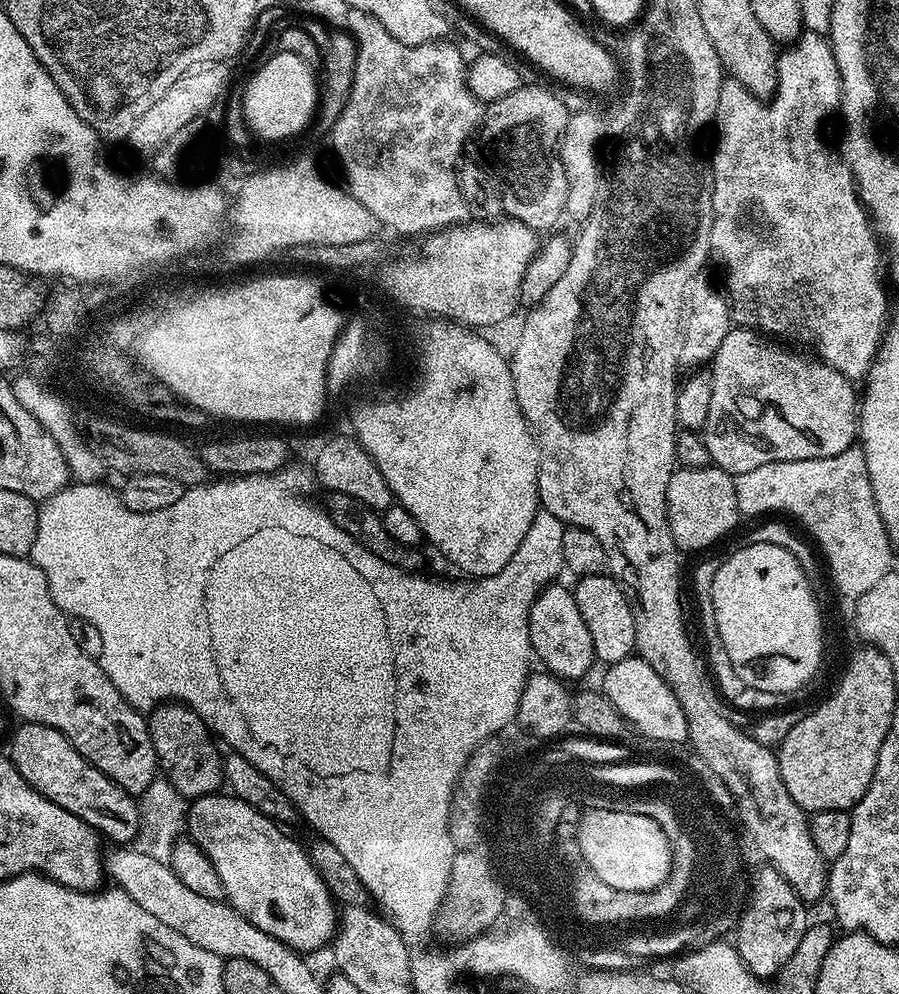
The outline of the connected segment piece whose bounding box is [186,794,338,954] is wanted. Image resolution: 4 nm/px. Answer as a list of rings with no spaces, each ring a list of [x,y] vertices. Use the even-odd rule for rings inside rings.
[[[231,794],[200,796],[188,804],[186,832],[213,864],[225,888],[224,900],[232,905],[258,930],[266,930],[270,938],[290,946],[295,952],[309,954],[326,945],[336,934],[338,904],[333,900],[312,864],[305,845],[300,845],[276,821],[258,814],[254,806],[242,802]]]

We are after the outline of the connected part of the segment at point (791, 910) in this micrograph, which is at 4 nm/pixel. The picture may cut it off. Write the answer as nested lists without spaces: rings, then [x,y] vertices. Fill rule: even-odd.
[[[760,866],[754,871],[754,886],[747,891],[746,903],[734,927],[734,947],[742,962],[759,978],[779,977],[780,971],[790,962],[798,942],[810,927],[809,909],[800,895],[771,866]]]

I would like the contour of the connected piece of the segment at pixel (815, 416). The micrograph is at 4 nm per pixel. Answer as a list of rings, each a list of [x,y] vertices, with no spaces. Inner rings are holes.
[[[739,326],[729,329],[725,336],[719,337],[720,345],[710,361],[714,391],[710,414],[706,414],[702,429],[706,450],[715,467],[735,478],[746,474],[746,470],[758,470],[758,466],[770,462],[830,458],[857,443],[858,392],[852,389],[853,381],[849,377],[819,358],[799,356],[771,344],[776,342],[757,329]]]

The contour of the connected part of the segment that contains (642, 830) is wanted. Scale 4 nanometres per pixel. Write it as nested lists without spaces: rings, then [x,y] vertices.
[[[600,810],[594,811],[588,816],[588,821],[584,824],[584,849],[588,855],[588,860],[592,860],[592,869],[600,872],[600,877],[608,880],[608,884],[616,884],[620,888],[650,888],[655,885],[656,880],[661,880],[664,877],[664,868],[668,868],[668,856],[671,854],[668,841],[668,832],[660,828],[658,822],[642,814],[632,814],[619,812],[618,810]]]

